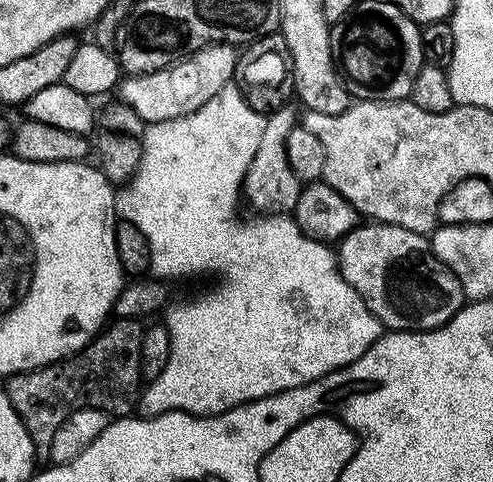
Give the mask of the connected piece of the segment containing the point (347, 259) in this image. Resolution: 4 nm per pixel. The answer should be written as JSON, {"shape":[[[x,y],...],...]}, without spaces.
{"shape":[[[367,221],[358,224],[338,242],[336,259],[345,281],[365,301],[386,330],[434,331],[449,322],[465,305],[466,295],[451,270],[432,253],[430,240],[397,225]]]}

